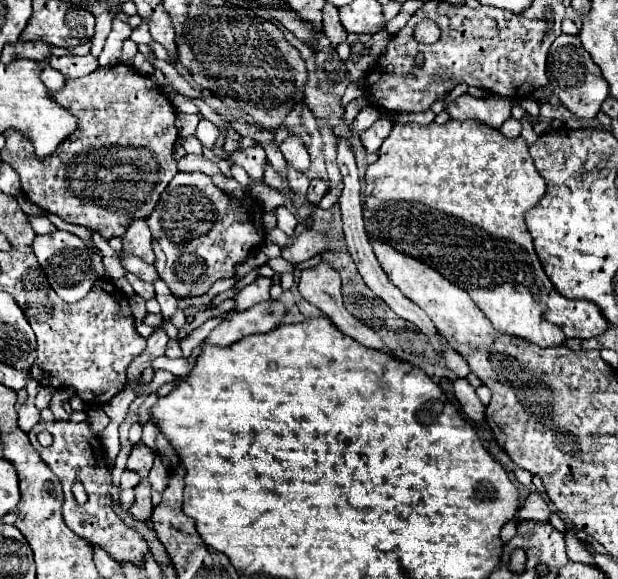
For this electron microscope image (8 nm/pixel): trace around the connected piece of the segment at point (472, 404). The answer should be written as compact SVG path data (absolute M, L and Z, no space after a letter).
M455 380L455 398L461 404L461 410L473 420L473 422L483 422L485 420L485 406L475 394L475 388L467 380Z

